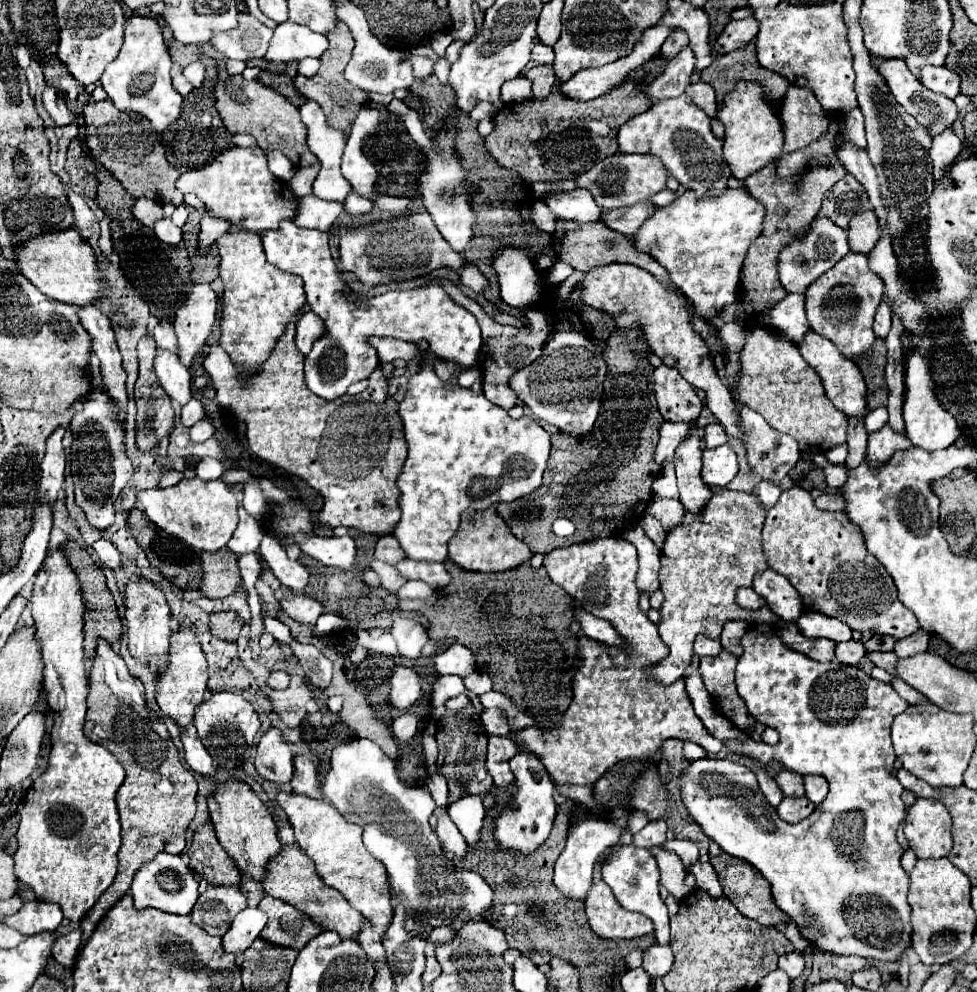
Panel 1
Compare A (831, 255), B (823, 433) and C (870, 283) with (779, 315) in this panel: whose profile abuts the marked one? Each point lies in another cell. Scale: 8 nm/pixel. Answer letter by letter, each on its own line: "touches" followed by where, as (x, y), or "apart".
A: touches (795, 293)
B: touches (784, 337)
C: touches (806, 312)

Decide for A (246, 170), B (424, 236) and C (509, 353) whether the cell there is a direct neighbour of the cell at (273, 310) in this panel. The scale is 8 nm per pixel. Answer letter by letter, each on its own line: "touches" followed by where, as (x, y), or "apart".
A: touches (247, 231)
B: apart
C: apart

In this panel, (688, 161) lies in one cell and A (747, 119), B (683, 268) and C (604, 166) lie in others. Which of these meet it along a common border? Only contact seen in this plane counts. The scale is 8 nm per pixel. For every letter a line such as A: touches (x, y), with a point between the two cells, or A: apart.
A: touches (724, 159)
B: touches (707, 196)
C: touches (648, 154)

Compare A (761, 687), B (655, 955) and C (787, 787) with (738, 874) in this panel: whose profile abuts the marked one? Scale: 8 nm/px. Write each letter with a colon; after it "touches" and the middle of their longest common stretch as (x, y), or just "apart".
A: touches (759, 874)
B: apart
C: apart

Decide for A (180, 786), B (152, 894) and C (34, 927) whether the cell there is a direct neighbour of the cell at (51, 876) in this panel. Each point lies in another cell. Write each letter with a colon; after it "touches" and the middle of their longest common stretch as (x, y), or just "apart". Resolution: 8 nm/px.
A: touches (115, 793)
B: apart
C: touches (53, 902)

